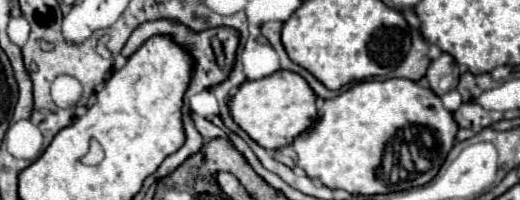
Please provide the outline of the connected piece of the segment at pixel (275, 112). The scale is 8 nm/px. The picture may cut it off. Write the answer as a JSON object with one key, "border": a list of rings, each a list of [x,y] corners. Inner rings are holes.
{"border":[[[278,70],[262,80],[244,82],[232,98],[230,114],[234,122],[262,148],[276,150],[292,144],[298,134],[314,124],[318,116],[316,94],[300,74],[290,70]]]}

